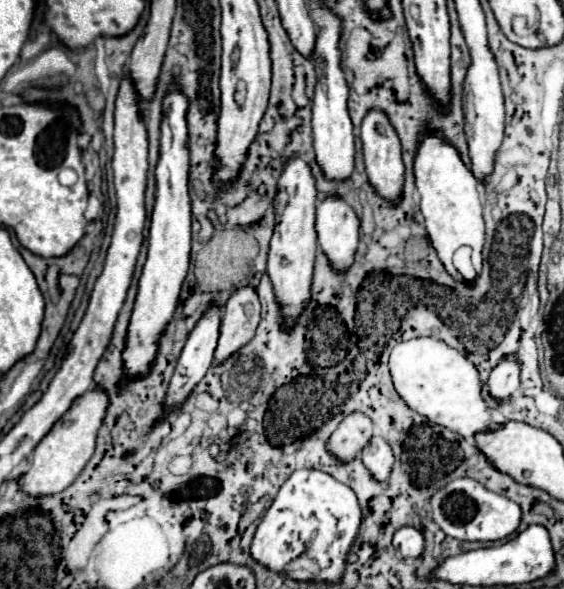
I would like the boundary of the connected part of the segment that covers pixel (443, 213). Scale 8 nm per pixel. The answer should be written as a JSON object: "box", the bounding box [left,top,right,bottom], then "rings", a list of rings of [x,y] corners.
{"box":[415,131,485,279],"rings":[[[423,131],[415,151],[415,185],[421,195],[421,213],[425,217],[427,235],[443,261],[445,269],[455,277],[461,279],[453,265],[453,253],[469,245],[473,249],[473,265],[477,273],[481,271],[481,249],[485,243],[485,225],[481,215],[481,199],[479,199],[479,181],[473,171],[463,163],[459,151],[445,139],[433,137],[431,131]]]}

